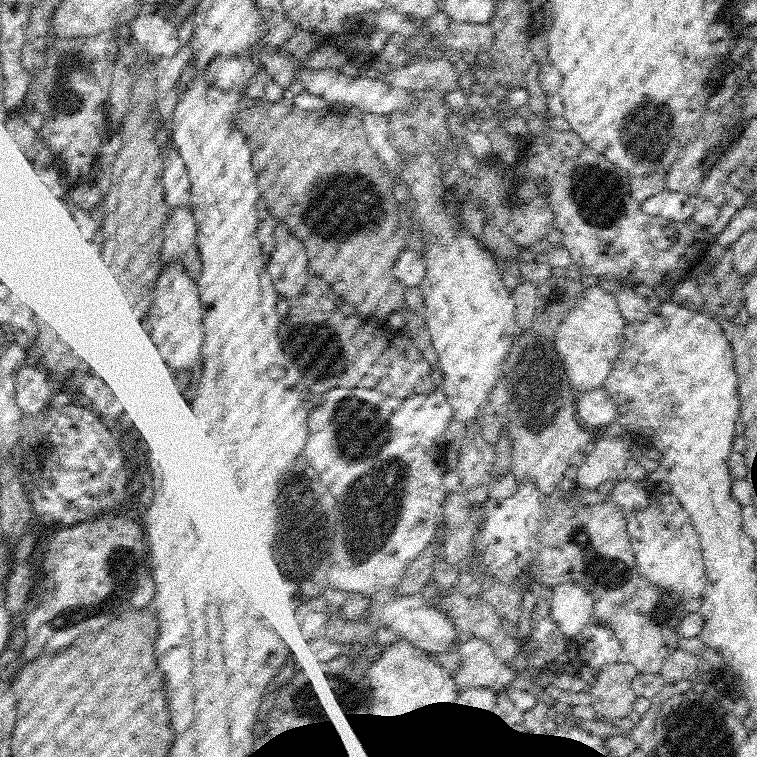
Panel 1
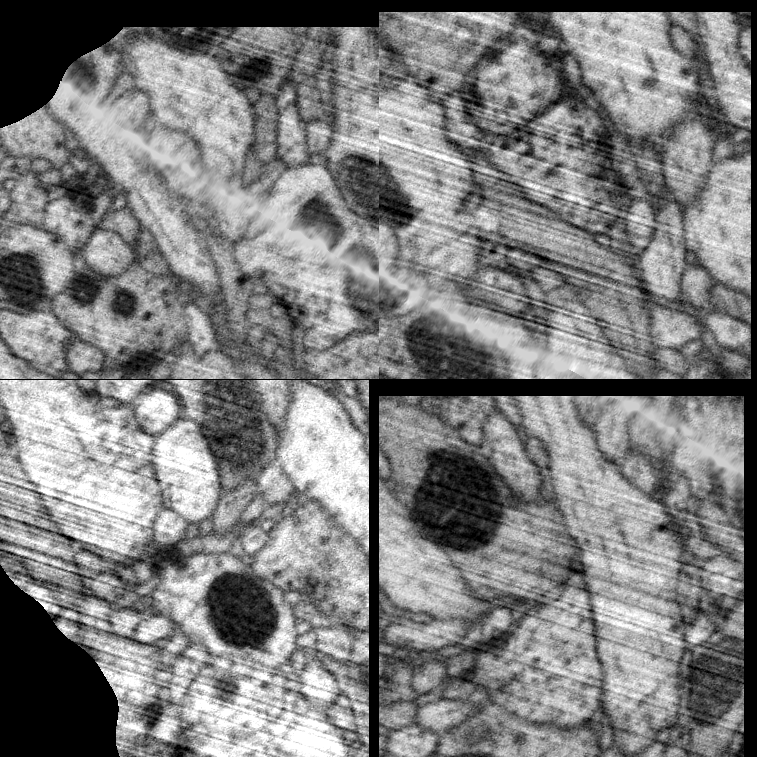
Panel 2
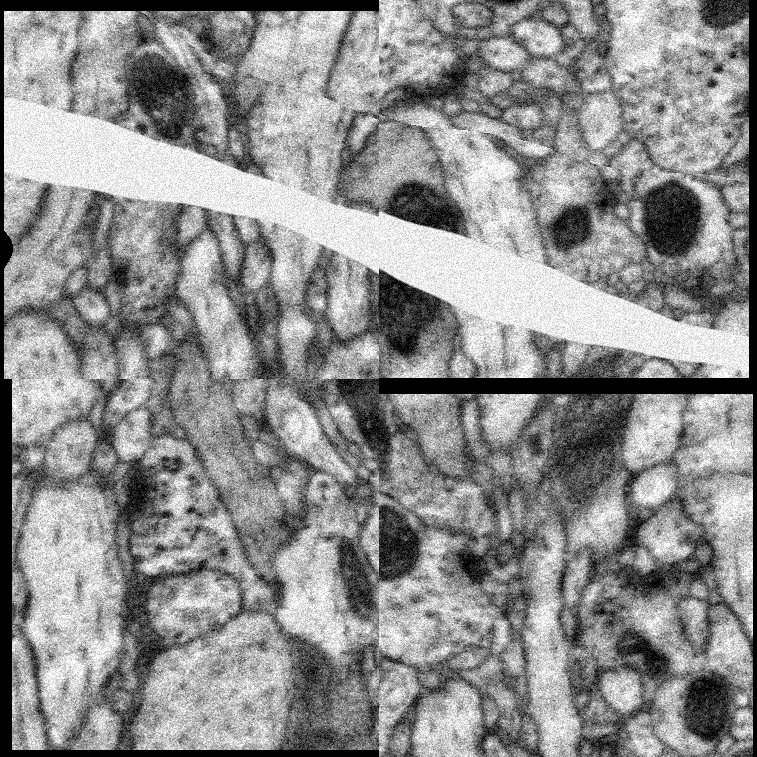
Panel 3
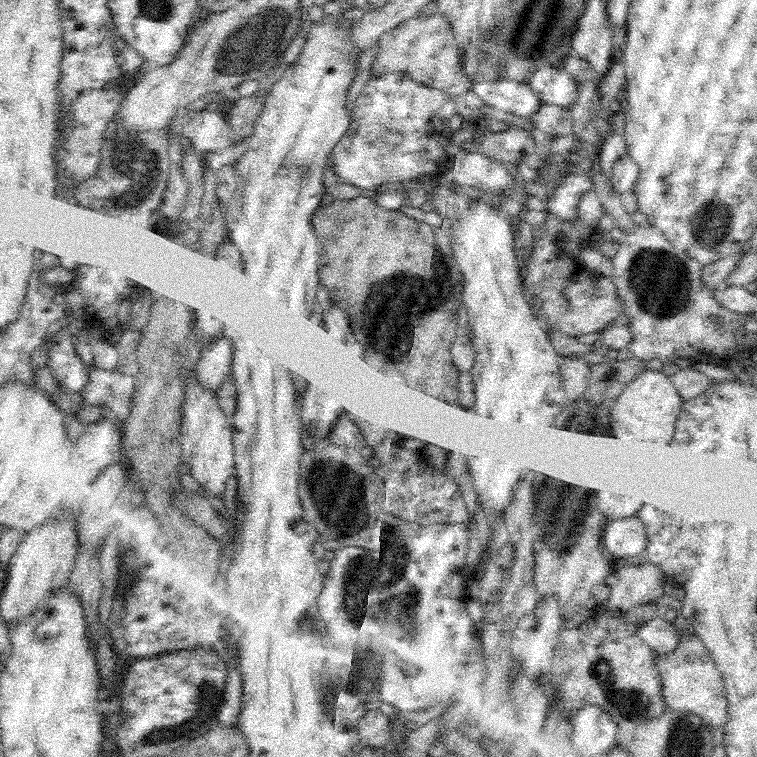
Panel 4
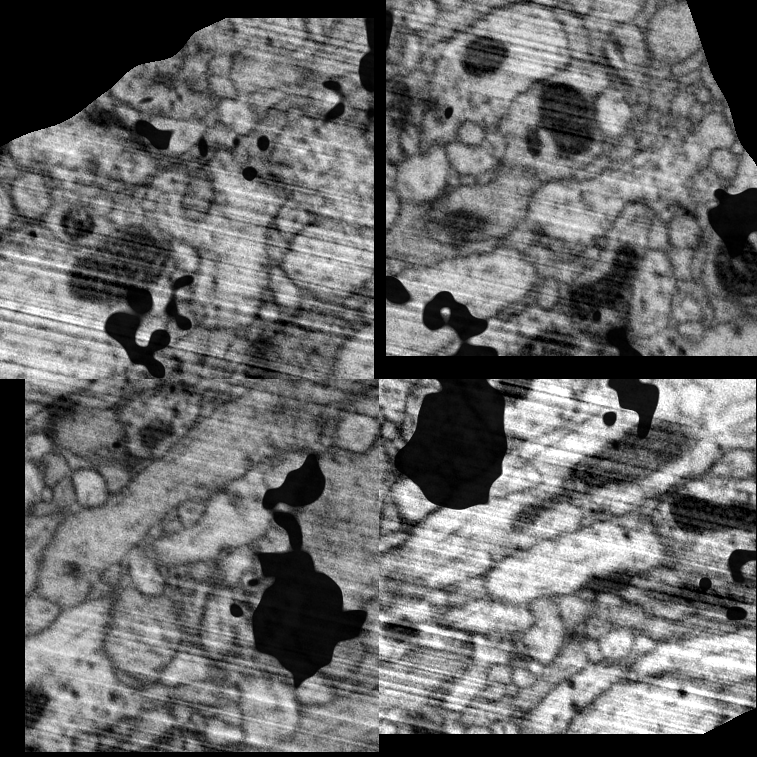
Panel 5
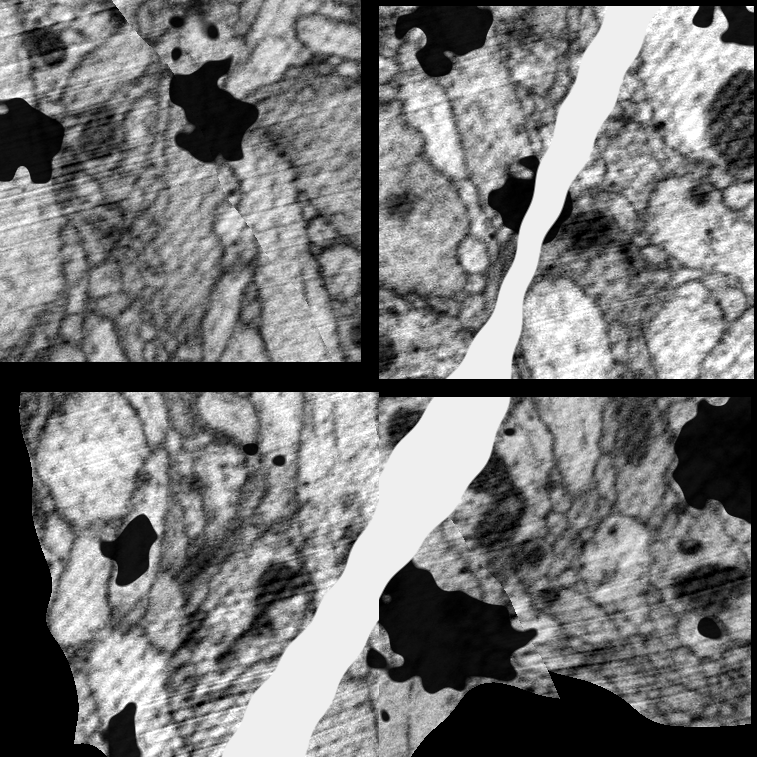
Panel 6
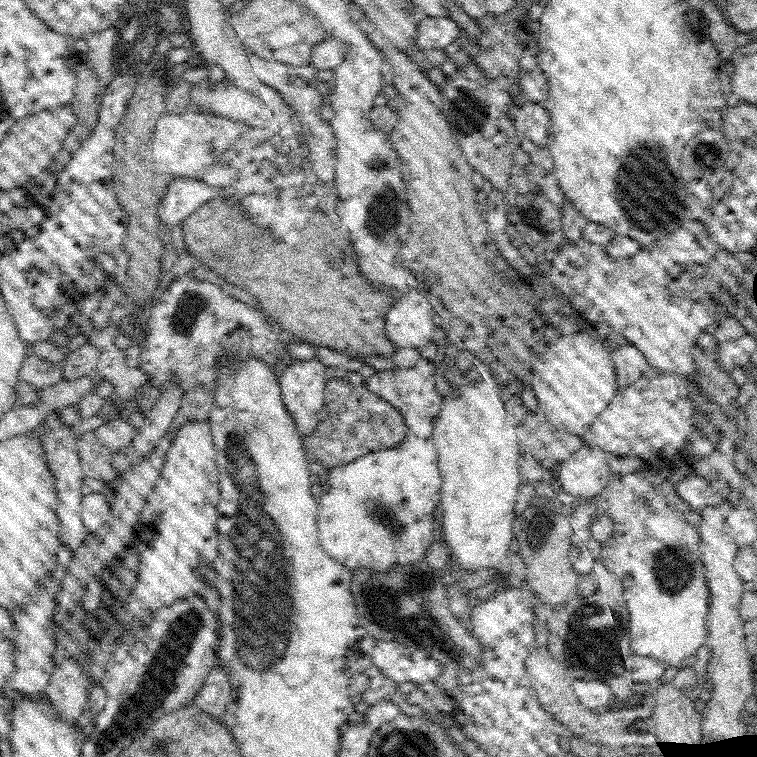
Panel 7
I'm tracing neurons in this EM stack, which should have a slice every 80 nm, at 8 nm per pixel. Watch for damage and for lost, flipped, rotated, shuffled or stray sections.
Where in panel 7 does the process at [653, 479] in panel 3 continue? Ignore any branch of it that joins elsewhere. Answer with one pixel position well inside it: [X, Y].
[587, 474]

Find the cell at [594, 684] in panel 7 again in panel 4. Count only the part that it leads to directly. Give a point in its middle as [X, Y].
[595, 729]

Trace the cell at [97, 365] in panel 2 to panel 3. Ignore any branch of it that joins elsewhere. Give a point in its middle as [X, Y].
[695, 616]

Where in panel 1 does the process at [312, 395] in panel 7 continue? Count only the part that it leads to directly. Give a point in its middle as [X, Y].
[288, 265]

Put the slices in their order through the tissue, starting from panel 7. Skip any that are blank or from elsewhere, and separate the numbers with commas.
7, 5, 6, 1, 4, 2, 3

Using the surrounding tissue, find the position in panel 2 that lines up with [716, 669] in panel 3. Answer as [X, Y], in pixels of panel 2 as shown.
[32, 322]

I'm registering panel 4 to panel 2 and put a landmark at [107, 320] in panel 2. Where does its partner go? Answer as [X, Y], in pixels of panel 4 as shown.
[628, 662]

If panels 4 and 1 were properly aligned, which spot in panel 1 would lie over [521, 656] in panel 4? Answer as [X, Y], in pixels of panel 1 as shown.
[505, 526]

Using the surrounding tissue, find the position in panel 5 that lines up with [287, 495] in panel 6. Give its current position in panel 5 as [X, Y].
[602, 536]

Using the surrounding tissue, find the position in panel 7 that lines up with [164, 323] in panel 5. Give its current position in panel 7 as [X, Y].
[579, 199]

